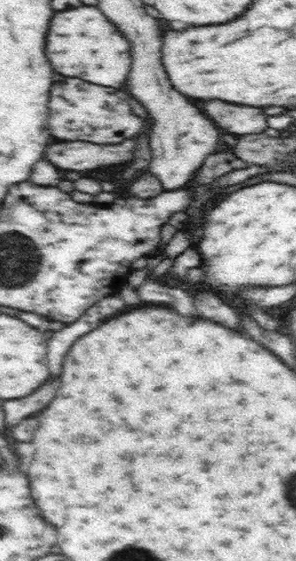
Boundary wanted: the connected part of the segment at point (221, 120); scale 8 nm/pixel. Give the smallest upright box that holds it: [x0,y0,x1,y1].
[202,101,266,135]

